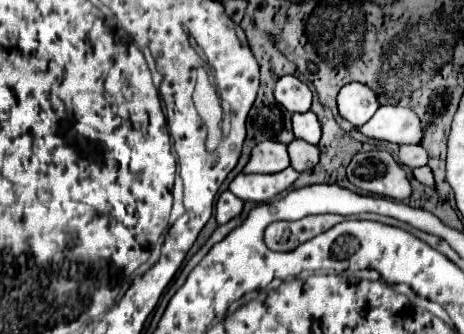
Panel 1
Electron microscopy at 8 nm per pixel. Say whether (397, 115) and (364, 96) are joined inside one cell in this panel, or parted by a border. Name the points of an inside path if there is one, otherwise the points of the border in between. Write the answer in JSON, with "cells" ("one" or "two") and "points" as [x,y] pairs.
{"cells":"two","points":[[361,127],[371,120],[375,112],[382,105]]}

